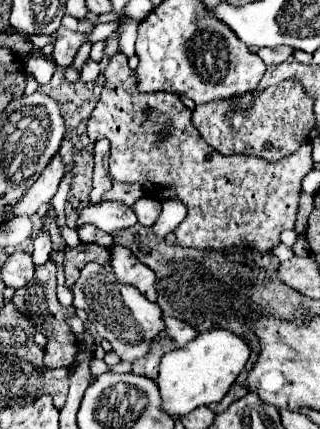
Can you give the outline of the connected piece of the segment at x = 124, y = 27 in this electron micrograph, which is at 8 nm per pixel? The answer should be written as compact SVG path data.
M122 18L120 22L122 22L120 28L118 28L118 34L120 34L120 52L124 52L130 58L130 56L134 56L134 42L136 42L136 34L138 34L138 24L140 22L126 20L126 18Z

